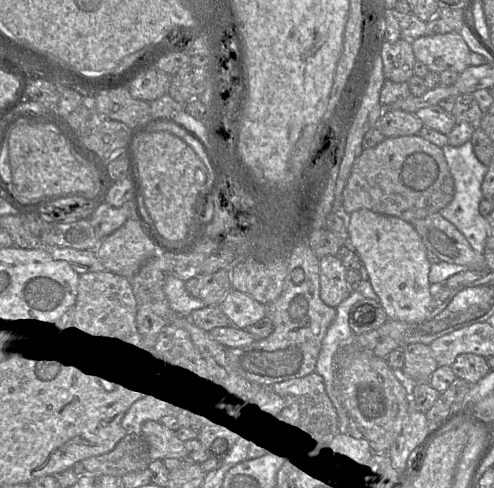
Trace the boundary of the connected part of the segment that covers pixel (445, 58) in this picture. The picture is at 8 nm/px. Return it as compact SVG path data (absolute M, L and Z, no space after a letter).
M459 32L424 35L411 40L413 53L417 61L427 66L429 71L441 73L445 70L461 74L470 66L470 49Z

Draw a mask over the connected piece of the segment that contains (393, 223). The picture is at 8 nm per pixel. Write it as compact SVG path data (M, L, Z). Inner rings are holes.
M359 209L350 214L347 232L388 319L407 323L424 321L432 310L433 297L430 293L431 284L429 282L431 263L427 258L427 248L413 225L395 216L382 215L368 209Z

